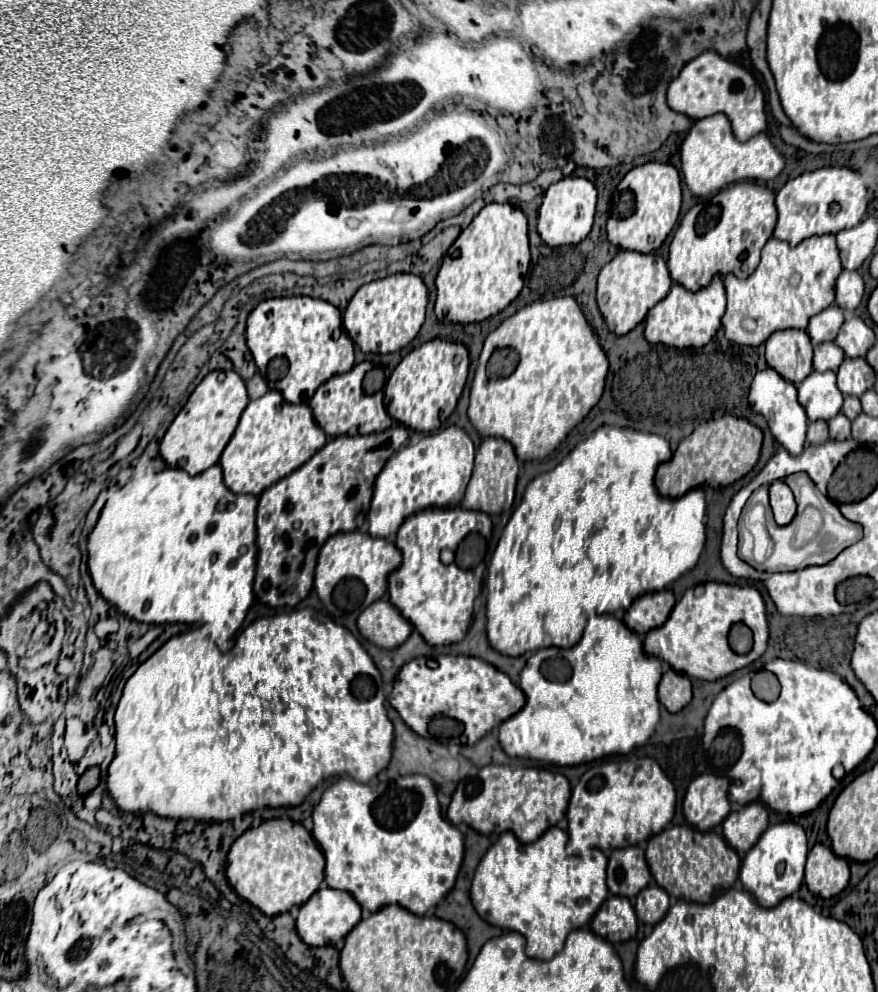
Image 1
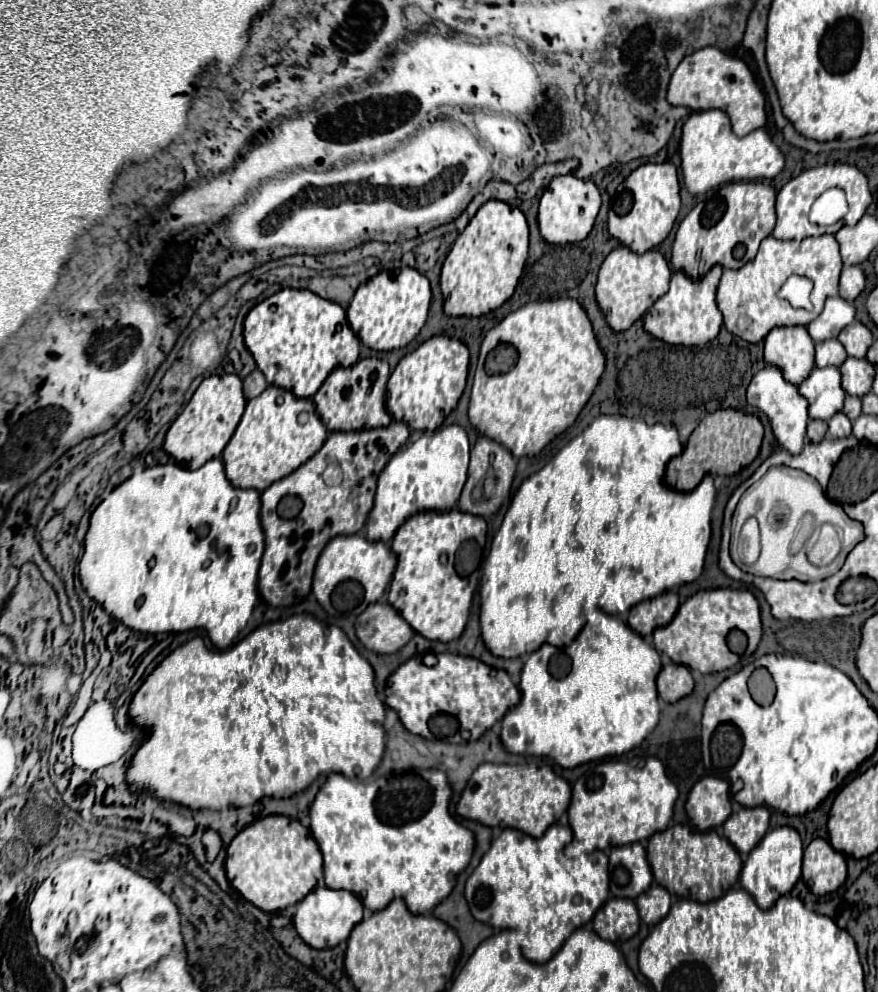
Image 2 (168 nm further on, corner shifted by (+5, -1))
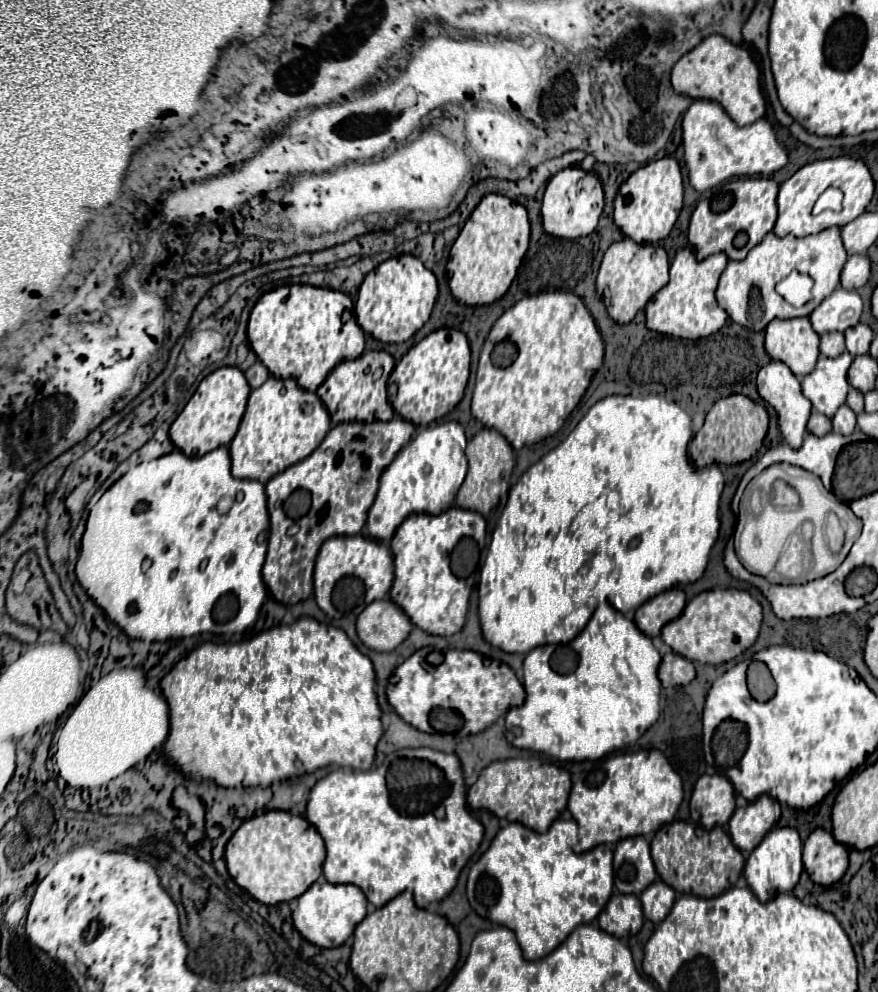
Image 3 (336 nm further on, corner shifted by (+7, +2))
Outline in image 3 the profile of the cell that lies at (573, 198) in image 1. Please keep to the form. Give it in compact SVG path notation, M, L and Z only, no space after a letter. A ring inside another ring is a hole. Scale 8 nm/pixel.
M570 166L548 180L540 214L544 230L548 234L558 238L580 238L594 232L602 208L604 208L604 192L598 176L578 166Z

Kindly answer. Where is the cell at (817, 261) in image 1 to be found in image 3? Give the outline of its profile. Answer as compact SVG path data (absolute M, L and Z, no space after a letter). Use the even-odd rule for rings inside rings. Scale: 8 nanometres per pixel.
M828 228L822 230L818 234L812 236L804 236L804 238L796 238L792 234L778 238L774 232L766 234L764 240L760 244L756 244L748 256L740 262L728 262L726 270L720 276L720 284L716 290L716 300L718 304L728 312L728 316L744 326L750 328L754 332L760 332L766 328L768 322L772 322L774 318L800 318L800 316L810 316L810 312L826 298L834 292L834 288L840 282L840 272L844 268L846 262L846 250L842 246L842 238L840 238L840 228ZM792 270L800 270L812 276L814 280L814 288L812 288L812 300L808 304L804 304L802 308L794 308L790 306L782 296L776 294L774 286L786 278ZM758 288L760 290L760 300L762 300L762 318L760 320L752 320L750 318L750 294L752 290Z

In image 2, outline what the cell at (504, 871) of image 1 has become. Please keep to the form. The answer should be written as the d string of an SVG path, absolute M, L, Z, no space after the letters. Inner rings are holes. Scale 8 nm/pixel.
M552 825L540 839L532 839L530 835L516 829L504 829L492 841L488 853L482 857L480 865L466 881L466 901L470 905L472 915L482 923L518 931L522 953L532 963L546 963L550 957L554 957L556 951L562 947L562 943L566 941L566 937L574 929L588 923L608 899L610 877L608 877L608 857L604 853L606 849L596 849L603 851L582 853L574 857L570 851L570 843L574 841L574 831L572 833L573 838L566 845L564 839L562 843L558 841L558 825Z

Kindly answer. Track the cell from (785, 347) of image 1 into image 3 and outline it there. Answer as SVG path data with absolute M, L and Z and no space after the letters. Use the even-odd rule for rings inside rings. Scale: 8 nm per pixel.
M792 318L792 320L772 320L766 326L766 352L770 358L784 362L792 374L806 376L814 370L818 360L818 334L812 330L812 324L808 318Z

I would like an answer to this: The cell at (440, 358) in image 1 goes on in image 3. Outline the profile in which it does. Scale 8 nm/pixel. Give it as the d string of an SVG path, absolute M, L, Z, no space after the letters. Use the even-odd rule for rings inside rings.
M438 328L412 346L390 374L392 384L396 384L396 394L392 396L394 410L410 420L414 426L428 426L430 422L442 418L462 400L464 388L470 374L470 346L460 330Z

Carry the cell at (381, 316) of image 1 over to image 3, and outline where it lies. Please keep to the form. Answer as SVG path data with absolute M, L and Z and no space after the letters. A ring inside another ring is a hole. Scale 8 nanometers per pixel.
M410 254L390 258L376 266L364 278L358 292L358 300L354 304L356 322L374 340L380 340L384 344L406 342L428 320L436 296L438 296L436 278L428 268L424 268L424 264L418 258Z

